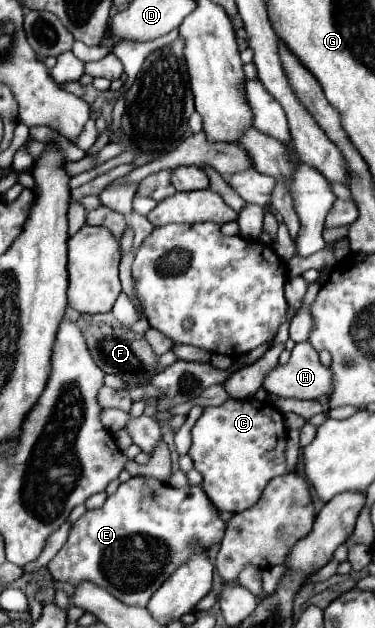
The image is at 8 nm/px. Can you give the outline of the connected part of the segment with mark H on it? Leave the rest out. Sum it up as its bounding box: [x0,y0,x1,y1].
[264,342,334,400]

